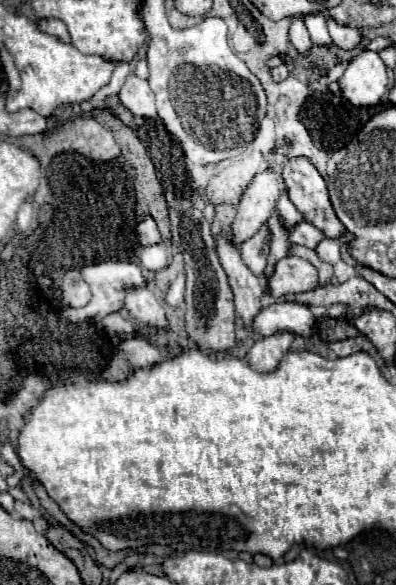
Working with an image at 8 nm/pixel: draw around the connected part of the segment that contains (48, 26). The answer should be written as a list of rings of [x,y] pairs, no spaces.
[[[44,18],[44,20],[40,20],[40,22],[38,22],[38,28],[40,28],[40,32],[44,32],[44,34],[56,36],[60,42],[68,42],[68,40],[70,40],[70,36],[68,36],[68,32],[66,32],[66,26],[64,26],[60,20],[56,20],[56,18]]]

